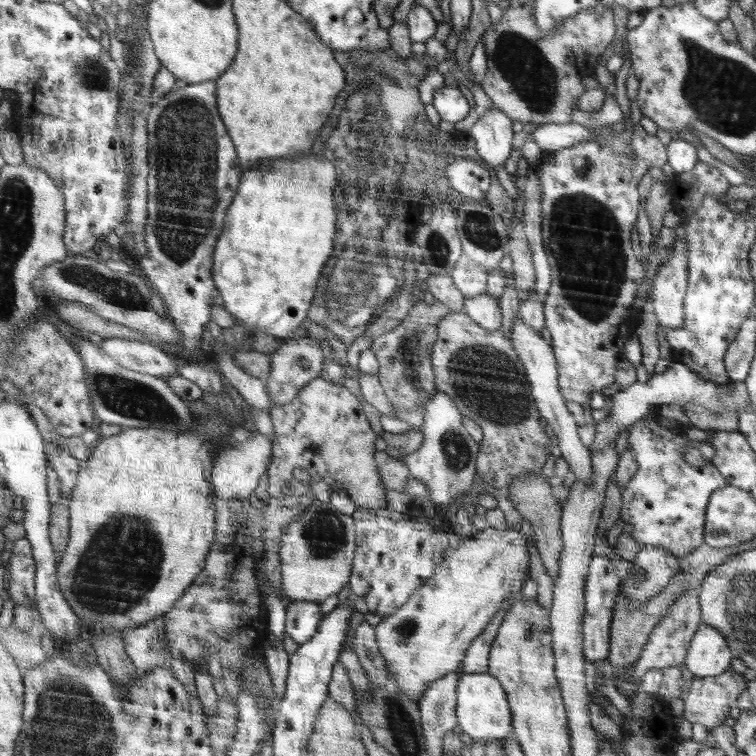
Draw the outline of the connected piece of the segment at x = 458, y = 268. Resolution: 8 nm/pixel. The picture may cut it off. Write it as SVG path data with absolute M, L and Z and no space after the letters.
M462 255L450 273L456 288L465 296L472 298L487 292L488 270Z

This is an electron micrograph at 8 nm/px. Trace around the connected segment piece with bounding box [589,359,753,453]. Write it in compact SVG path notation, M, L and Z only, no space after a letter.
M675 359L662 373L652 374L651 379L647 382L636 381L611 397L609 414L604 420L596 424L594 441L589 448L592 453L604 450L610 442L617 440L618 436L626 428L646 418L651 406L670 403L683 405L690 402L699 404L712 412L736 412L738 416L740 416L742 411L748 410L748 407L753 407L745 382L729 381L727 384L719 384L700 376L699 373L694 372L687 365Z

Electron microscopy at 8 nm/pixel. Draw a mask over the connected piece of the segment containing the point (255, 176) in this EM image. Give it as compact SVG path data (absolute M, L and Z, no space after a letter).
M314 154L294 162L290 162L290 158L274 162L268 160L260 168L244 174L243 183L240 183L230 208L226 210L223 232L215 246L213 272L222 296L222 306L236 319L236 324L272 334L279 343L294 338L297 328L307 318L320 272L334 246L334 184L334 166L326 160L316 160Z

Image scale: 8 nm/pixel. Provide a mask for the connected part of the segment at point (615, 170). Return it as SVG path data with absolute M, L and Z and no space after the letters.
M640 122L633 128L632 138L630 138L630 147L634 151L634 159L624 156L623 153L616 153L610 146L602 145L602 141L606 137L614 137L614 135L620 134L616 132L612 126L603 124L603 126L597 126L595 128L588 128L594 133L594 140L586 140L586 142L580 142L576 146L570 146L570 148L564 148L562 150L553 151L550 155L545 154L544 158L540 161L539 166L539 186L542 189L542 196L540 204L542 204L542 220L541 220L541 236L544 252L551 268L551 285L546 294L546 300L543 304L543 314L545 315L545 327L550 332L552 337L551 346L557 362L558 371L558 384L559 389L563 393L563 397L568 402L578 402L578 404L588 404L590 402L590 396L592 392L602 392L607 389L612 382L614 382L614 372L616 372L616 362L622 357L624 352L624 344L626 340L630 338L630 332L632 332L632 324L630 324L630 310L636 298L636 292L638 292L638 286L642 284L642 276L644 276L644 266L634 258L634 252L632 252L632 244L630 244L630 234L634 230L634 222L636 222L636 214L638 214L638 206L640 206L640 194L638 194L638 184L644 177L644 174L649 172L650 167L662 167L667 164L667 152L666 146L660 142L660 139L656 135L646 133Z

